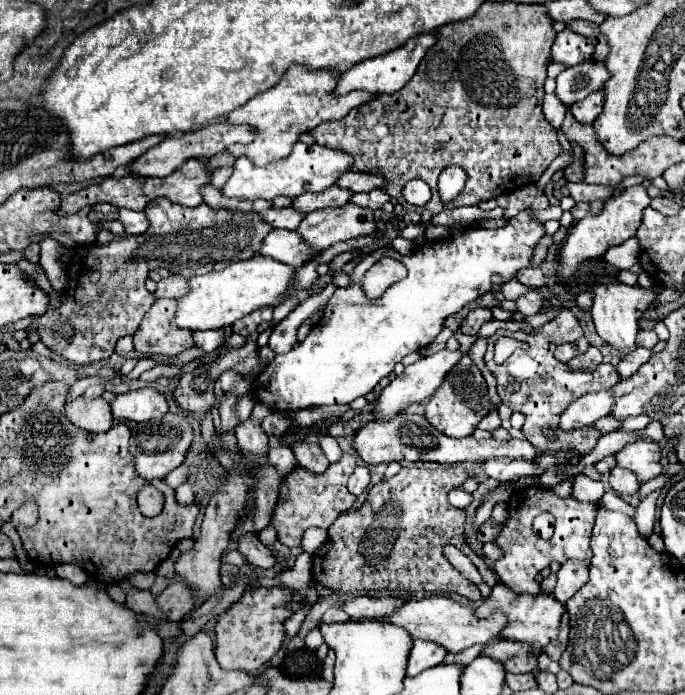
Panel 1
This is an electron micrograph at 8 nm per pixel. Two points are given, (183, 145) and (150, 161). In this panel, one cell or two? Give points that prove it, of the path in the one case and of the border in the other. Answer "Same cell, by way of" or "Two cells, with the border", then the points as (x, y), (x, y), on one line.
Same cell, by way of (163, 153)

